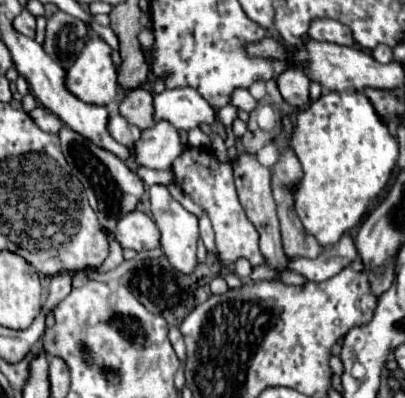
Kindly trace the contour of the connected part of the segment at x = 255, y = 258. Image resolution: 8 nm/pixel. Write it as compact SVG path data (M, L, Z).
M187 147L183 155L173 163L175 183L189 195L195 203L205 207L213 229L215 229L215 247L217 247L217 261L221 267L235 263L239 257L249 259L253 267L263 265L263 255L259 251L259 233L255 225L247 219L233 185L233 167L229 163L221 163L211 149L193 149Z

